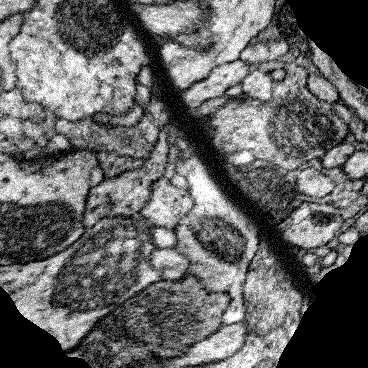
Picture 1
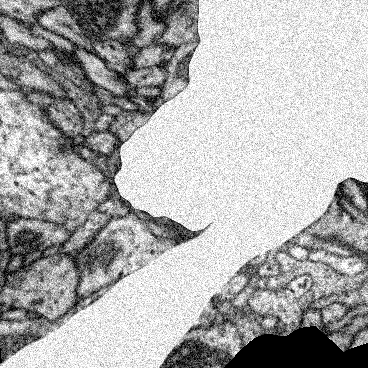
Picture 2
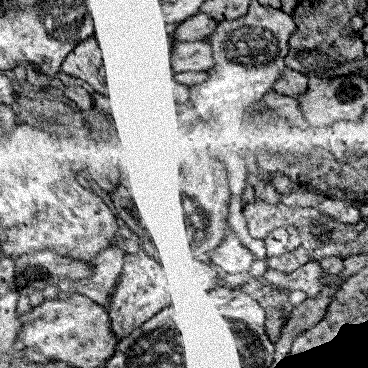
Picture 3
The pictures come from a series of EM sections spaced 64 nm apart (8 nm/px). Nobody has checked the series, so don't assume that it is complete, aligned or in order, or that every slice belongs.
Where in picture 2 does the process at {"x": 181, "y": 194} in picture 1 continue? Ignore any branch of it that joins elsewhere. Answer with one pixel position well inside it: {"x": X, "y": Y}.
{"x": 151, "y": 76}

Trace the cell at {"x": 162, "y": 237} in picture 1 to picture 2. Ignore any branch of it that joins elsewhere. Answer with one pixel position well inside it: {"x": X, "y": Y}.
{"x": 150, "y": 56}

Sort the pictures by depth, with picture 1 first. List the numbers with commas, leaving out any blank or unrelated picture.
1, 3, 2

